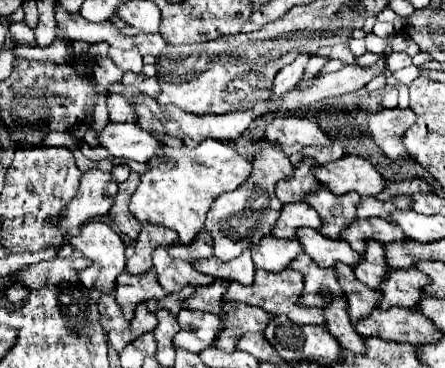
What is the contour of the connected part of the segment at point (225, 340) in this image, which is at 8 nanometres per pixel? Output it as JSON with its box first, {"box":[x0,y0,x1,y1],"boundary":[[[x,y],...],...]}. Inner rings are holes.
{"box":[216,304,270,352],"boundary":[[[222,304],[226,316],[222,318],[222,332],[216,338],[216,346],[224,352],[234,352],[238,346],[238,336],[246,332],[264,332],[266,324],[270,324],[270,314],[262,312],[262,308],[254,308],[248,304]]]}

